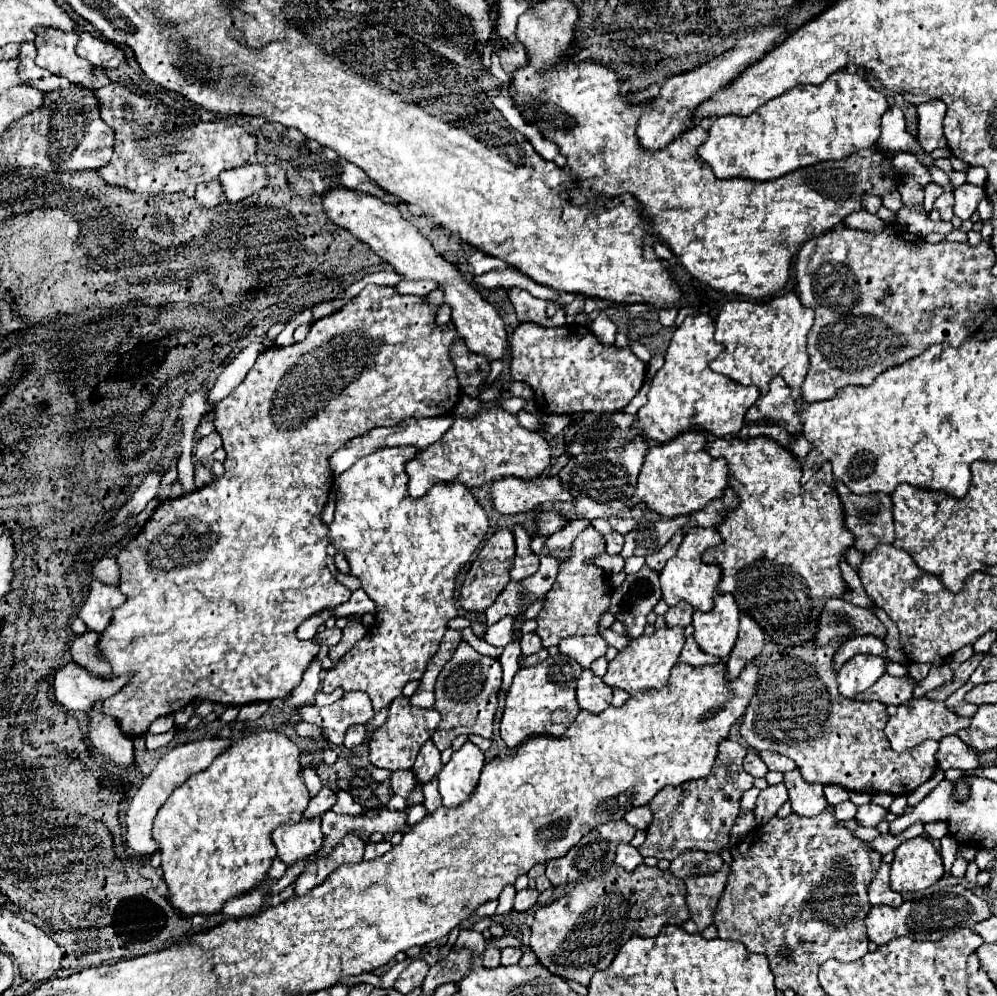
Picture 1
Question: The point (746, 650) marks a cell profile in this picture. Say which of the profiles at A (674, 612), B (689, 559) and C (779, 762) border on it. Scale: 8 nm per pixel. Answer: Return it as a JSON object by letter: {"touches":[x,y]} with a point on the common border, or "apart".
{"A":"apart","B":"apart","C":"apart"}

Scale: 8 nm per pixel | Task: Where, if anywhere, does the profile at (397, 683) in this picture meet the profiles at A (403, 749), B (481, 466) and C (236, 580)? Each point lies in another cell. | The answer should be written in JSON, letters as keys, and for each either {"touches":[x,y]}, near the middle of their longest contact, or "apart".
{"A":{"touches":[394,699]},"B":{"touches":[432,486]},"C":{"touches":[328,534]}}

